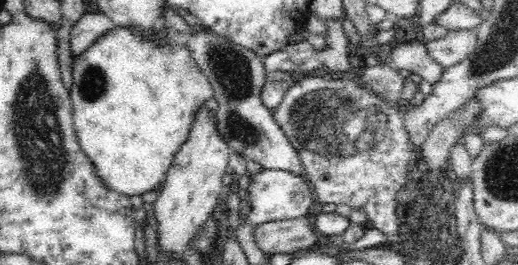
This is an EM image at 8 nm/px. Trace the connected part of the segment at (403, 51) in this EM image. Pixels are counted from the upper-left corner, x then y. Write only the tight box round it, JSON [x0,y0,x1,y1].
[388,40,445,84]

